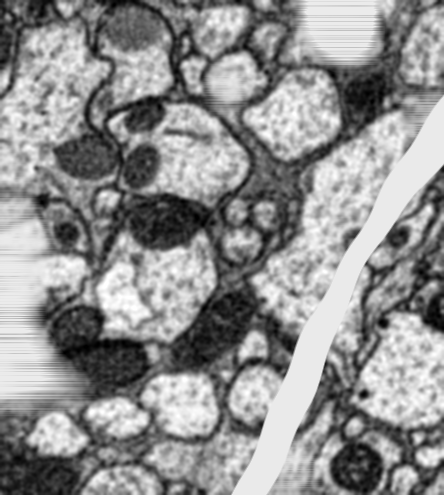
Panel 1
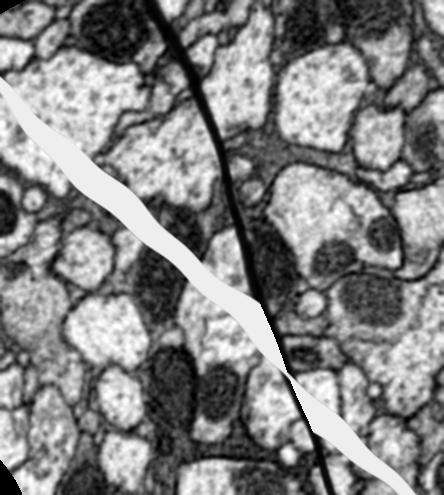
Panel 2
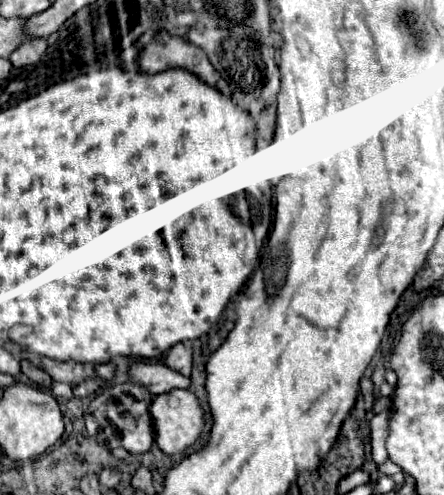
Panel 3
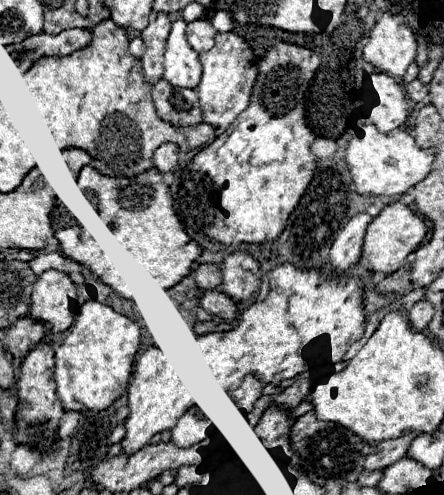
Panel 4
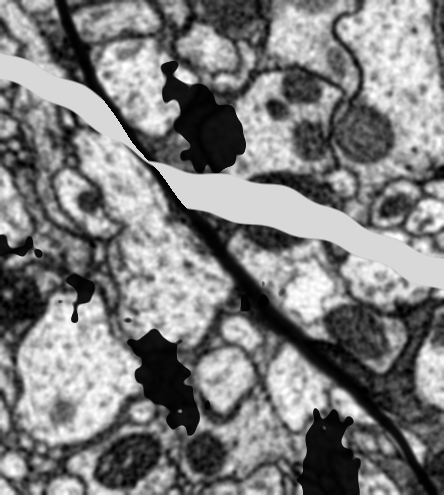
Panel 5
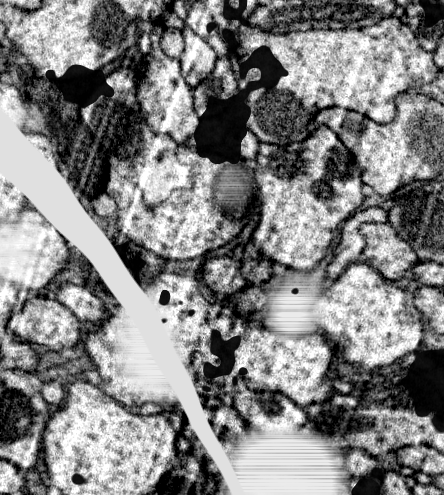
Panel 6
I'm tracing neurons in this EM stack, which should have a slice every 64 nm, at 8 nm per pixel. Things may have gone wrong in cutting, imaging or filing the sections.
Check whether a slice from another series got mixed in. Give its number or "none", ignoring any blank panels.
3

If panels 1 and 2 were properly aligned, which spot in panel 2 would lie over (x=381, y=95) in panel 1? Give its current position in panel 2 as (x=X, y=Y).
(x=293, y=15)

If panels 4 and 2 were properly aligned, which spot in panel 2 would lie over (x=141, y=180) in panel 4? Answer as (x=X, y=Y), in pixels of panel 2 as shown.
(x=333, y=275)

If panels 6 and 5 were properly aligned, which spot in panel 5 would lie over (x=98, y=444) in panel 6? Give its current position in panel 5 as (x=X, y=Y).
(x=84, y=380)

